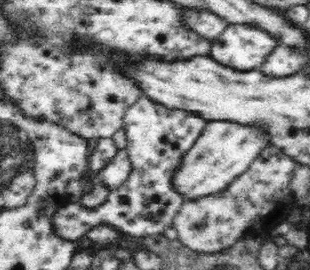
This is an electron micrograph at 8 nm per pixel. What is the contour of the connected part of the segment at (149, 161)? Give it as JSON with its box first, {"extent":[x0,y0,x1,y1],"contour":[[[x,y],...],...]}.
{"extent":[50,95,205,241],"contour":[[[145,95],[141,96],[124,117],[126,148],[133,166],[129,177],[117,189],[110,191],[105,203],[95,209],[85,209],[78,202],[65,202],[50,219],[53,233],[59,239],[76,241],[84,237],[89,228],[104,223],[133,237],[163,234],[173,226],[173,219],[184,202],[170,187],[172,171],[182,153],[193,145],[205,122],[192,112],[172,111]]]}

